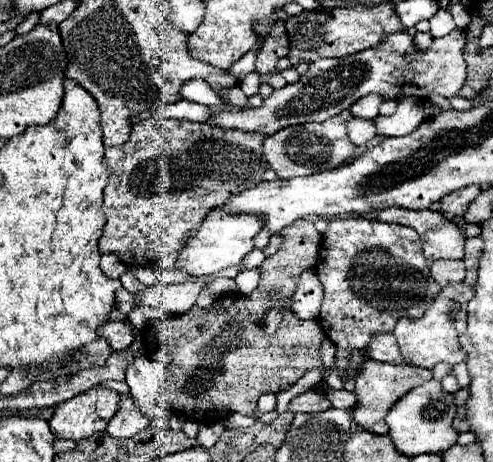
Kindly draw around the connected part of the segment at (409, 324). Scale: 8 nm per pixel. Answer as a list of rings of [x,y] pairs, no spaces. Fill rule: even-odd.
[[[450,282],[430,302],[430,306],[422,318],[418,318],[418,320],[402,318],[396,322],[396,328],[392,330],[392,334],[398,340],[398,346],[400,346],[400,352],[402,352],[406,364],[434,368],[438,362],[448,362],[454,366],[454,364],[466,360],[466,354],[460,350],[458,330],[454,324],[466,324],[466,302],[470,300],[470,296],[474,296],[472,286],[468,286],[466,282]]]

